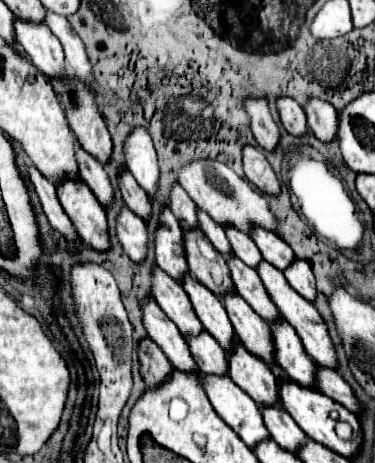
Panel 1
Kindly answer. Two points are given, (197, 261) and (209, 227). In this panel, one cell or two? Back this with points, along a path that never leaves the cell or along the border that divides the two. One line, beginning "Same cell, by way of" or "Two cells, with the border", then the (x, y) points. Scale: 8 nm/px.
Two cells, with the border (199, 229), (202, 230), (202, 233), (206, 235), (206, 237), (212, 242), (212, 245), (221, 253), (221, 256), (224, 256), (225, 258)

